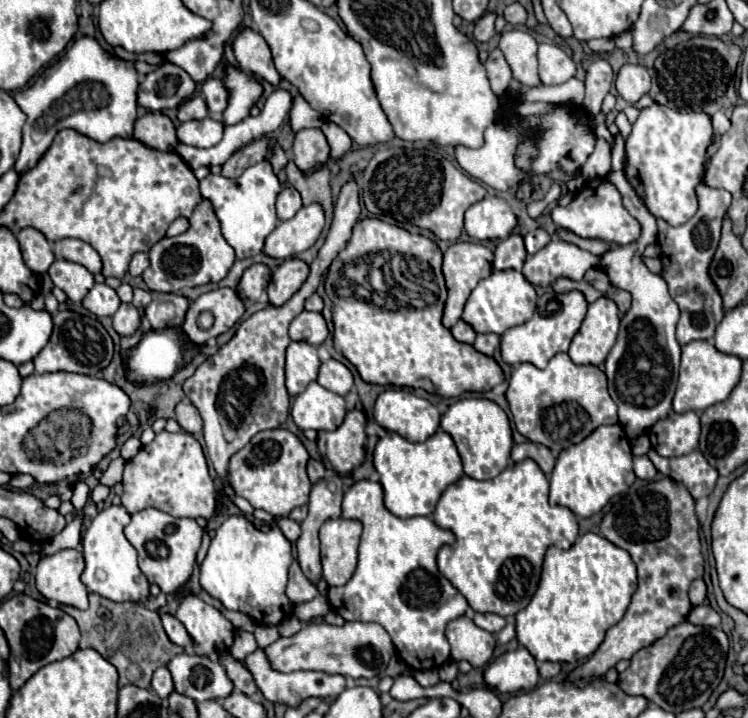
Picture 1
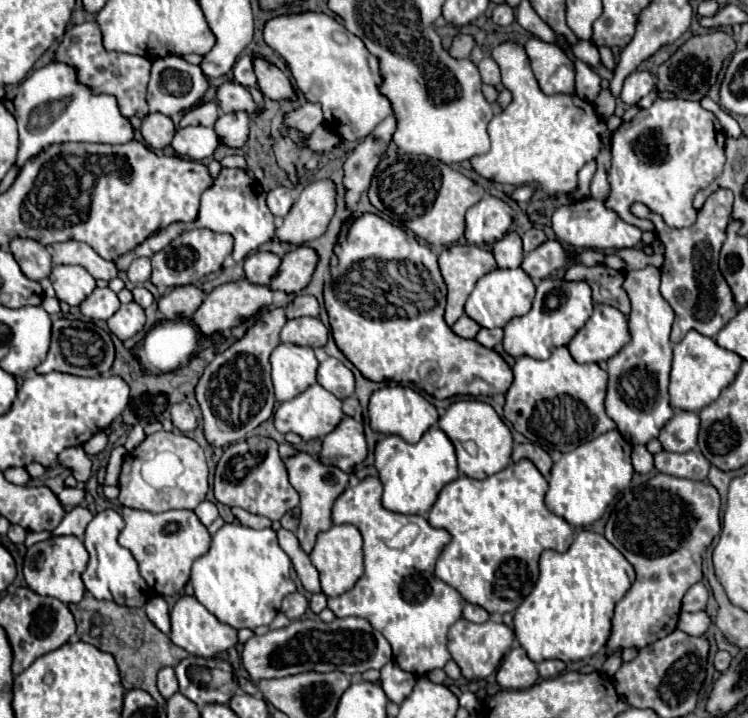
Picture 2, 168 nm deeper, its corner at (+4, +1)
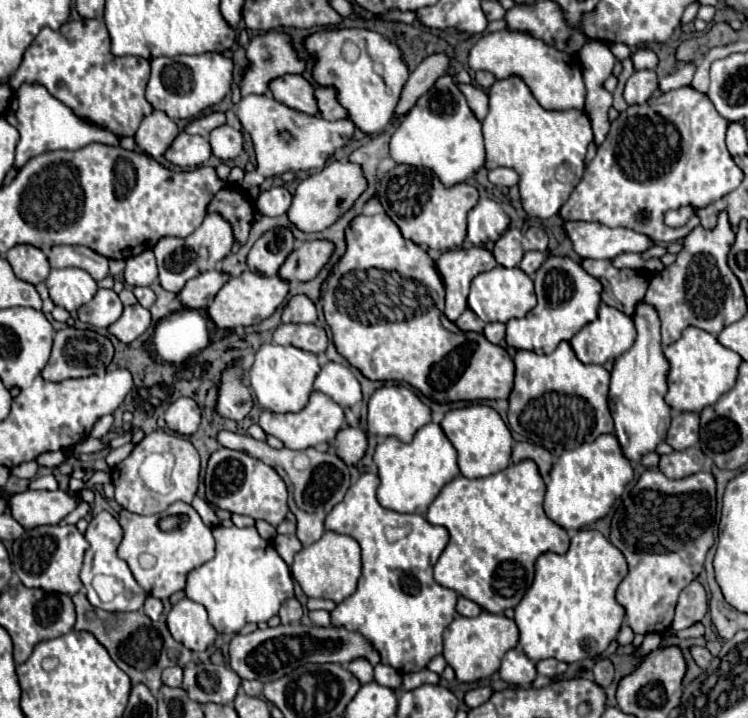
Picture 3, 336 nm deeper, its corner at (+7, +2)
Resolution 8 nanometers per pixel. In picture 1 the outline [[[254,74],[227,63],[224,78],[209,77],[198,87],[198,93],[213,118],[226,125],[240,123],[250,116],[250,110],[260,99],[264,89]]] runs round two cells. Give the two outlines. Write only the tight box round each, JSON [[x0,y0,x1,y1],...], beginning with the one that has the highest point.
[[220,63,264,125],[198,77,228,119]]

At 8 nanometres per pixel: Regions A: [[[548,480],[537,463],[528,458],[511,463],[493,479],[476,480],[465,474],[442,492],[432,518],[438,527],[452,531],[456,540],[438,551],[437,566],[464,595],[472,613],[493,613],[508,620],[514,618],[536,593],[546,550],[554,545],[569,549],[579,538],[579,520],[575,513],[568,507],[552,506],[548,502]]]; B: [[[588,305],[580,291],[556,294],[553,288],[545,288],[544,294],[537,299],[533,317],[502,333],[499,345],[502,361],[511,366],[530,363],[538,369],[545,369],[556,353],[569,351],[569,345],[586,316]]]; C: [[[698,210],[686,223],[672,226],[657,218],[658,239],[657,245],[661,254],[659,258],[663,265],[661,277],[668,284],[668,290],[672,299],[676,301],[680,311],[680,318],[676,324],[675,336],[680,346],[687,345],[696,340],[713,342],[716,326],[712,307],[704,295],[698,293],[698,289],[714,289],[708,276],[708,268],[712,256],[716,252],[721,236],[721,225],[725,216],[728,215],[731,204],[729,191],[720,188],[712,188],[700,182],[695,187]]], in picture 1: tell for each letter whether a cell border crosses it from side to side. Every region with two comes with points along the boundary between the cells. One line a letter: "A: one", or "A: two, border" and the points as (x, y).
A: one
B: one
C: one

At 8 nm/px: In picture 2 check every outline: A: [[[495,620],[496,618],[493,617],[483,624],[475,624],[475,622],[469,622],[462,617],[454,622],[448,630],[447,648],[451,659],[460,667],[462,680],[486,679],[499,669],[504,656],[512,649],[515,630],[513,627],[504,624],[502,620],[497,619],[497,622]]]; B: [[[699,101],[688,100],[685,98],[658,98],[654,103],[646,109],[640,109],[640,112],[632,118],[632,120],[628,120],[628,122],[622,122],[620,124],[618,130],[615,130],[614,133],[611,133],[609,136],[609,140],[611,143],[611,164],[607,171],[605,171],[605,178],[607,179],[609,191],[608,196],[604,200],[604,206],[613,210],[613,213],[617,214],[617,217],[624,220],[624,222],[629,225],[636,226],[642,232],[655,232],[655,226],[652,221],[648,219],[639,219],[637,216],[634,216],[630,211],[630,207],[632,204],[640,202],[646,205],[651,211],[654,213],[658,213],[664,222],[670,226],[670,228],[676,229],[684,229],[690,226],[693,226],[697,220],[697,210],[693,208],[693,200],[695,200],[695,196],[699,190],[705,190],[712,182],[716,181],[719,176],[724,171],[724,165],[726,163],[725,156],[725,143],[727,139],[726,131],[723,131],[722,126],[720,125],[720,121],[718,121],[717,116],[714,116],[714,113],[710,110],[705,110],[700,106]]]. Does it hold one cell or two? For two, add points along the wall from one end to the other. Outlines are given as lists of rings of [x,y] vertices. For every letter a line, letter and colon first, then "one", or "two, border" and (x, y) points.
A: one
B: one

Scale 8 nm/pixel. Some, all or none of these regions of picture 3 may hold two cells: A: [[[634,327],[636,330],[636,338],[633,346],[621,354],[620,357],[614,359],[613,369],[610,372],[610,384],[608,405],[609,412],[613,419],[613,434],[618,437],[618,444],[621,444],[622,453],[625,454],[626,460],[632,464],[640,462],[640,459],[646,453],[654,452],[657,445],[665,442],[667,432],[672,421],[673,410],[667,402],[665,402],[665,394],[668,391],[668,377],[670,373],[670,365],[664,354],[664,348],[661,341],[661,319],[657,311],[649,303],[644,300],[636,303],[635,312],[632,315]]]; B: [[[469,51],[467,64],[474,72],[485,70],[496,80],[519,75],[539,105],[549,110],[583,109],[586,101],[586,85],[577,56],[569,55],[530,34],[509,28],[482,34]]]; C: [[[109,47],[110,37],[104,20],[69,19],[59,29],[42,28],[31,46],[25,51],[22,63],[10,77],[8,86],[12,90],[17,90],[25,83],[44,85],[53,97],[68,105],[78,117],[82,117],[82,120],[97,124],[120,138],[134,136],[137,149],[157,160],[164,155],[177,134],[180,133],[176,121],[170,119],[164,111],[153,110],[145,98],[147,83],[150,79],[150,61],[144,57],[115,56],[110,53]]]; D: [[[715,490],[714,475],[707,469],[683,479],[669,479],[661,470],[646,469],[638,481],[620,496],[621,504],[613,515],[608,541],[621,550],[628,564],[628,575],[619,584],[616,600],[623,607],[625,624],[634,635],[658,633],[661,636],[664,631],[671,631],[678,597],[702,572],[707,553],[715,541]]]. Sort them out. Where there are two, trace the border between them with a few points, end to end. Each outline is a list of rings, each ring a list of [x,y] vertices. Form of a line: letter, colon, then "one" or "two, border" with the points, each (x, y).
A: one
B: one
C: two, border (154, 110), (139, 123), (134, 136)
D: one

